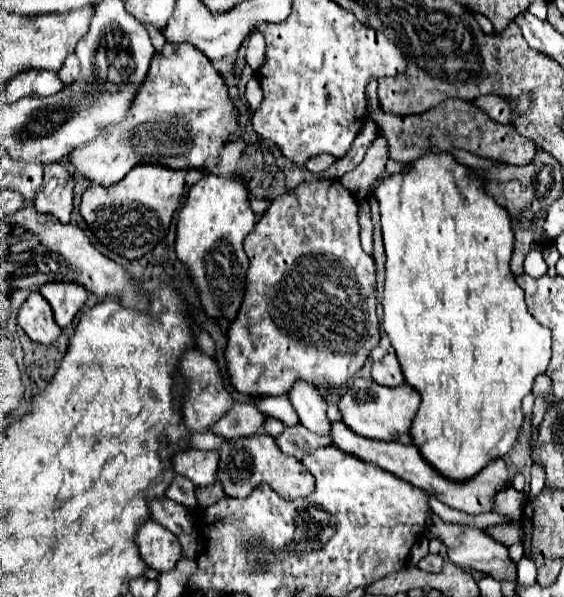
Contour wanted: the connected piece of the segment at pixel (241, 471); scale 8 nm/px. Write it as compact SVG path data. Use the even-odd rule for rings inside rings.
M258 433L252 437L240 437L230 439L220 447L220 469L218 469L218 481L222 483L228 497L248 497L250 495L250 477L260 477L262 483L268 483L278 495L286 499L298 499L304 495L314 493L314 475L302 467L302 463L296 457L284 455L274 437L266 433Z

